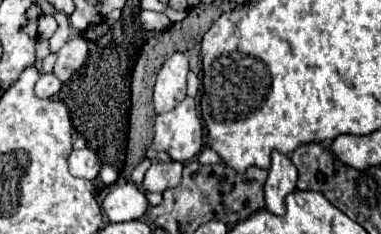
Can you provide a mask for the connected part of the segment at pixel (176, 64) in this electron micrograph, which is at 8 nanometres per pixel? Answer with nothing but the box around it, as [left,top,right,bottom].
[154,53,188,113]

